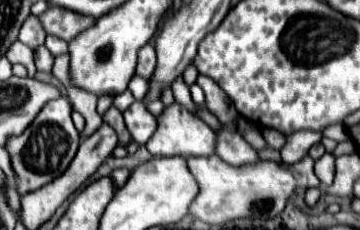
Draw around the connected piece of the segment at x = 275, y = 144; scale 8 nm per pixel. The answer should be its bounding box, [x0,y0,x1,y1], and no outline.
[263,129,285,149]

